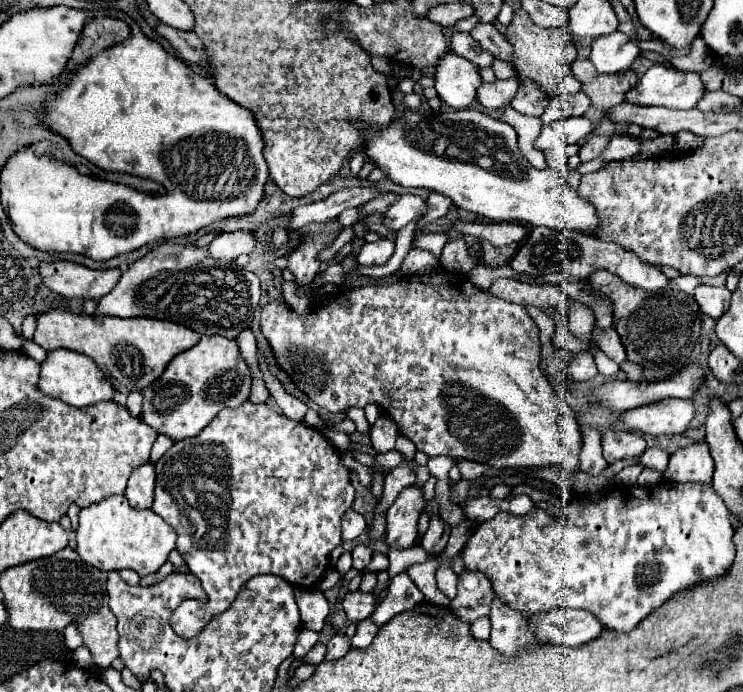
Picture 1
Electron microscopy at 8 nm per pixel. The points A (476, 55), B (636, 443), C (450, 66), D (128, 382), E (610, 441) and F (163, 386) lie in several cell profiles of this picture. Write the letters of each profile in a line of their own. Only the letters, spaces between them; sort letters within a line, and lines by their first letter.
A
B E
C
D
F

